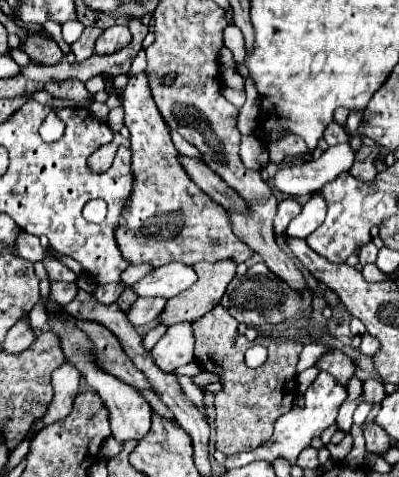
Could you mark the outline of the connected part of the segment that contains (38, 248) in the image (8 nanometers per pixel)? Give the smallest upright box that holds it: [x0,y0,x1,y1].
[17,233,57,261]

